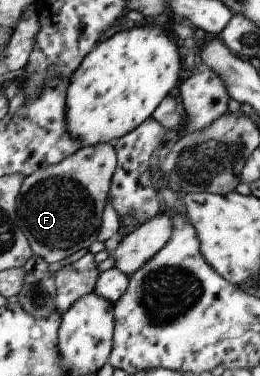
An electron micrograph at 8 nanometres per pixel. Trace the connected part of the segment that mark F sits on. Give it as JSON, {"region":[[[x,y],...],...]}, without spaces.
{"region":[[[109,142],[82,147],[81,151],[76,152],[64,162],[26,177],[20,198],[17,200],[17,210],[20,226],[24,233],[28,234],[33,255],[44,258],[52,266],[66,258],[78,257],[90,248],[92,242],[98,240],[101,216],[105,211],[109,185],[115,167],[116,152],[112,143]]]}

